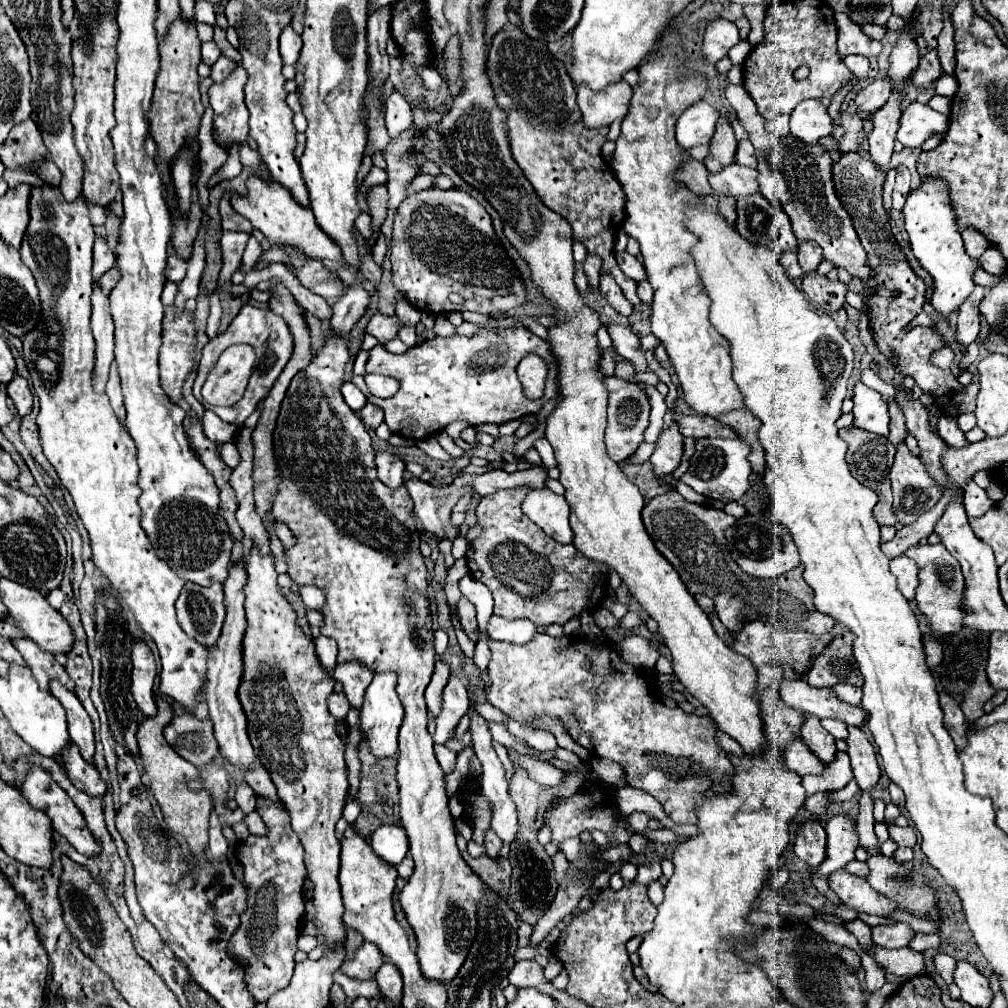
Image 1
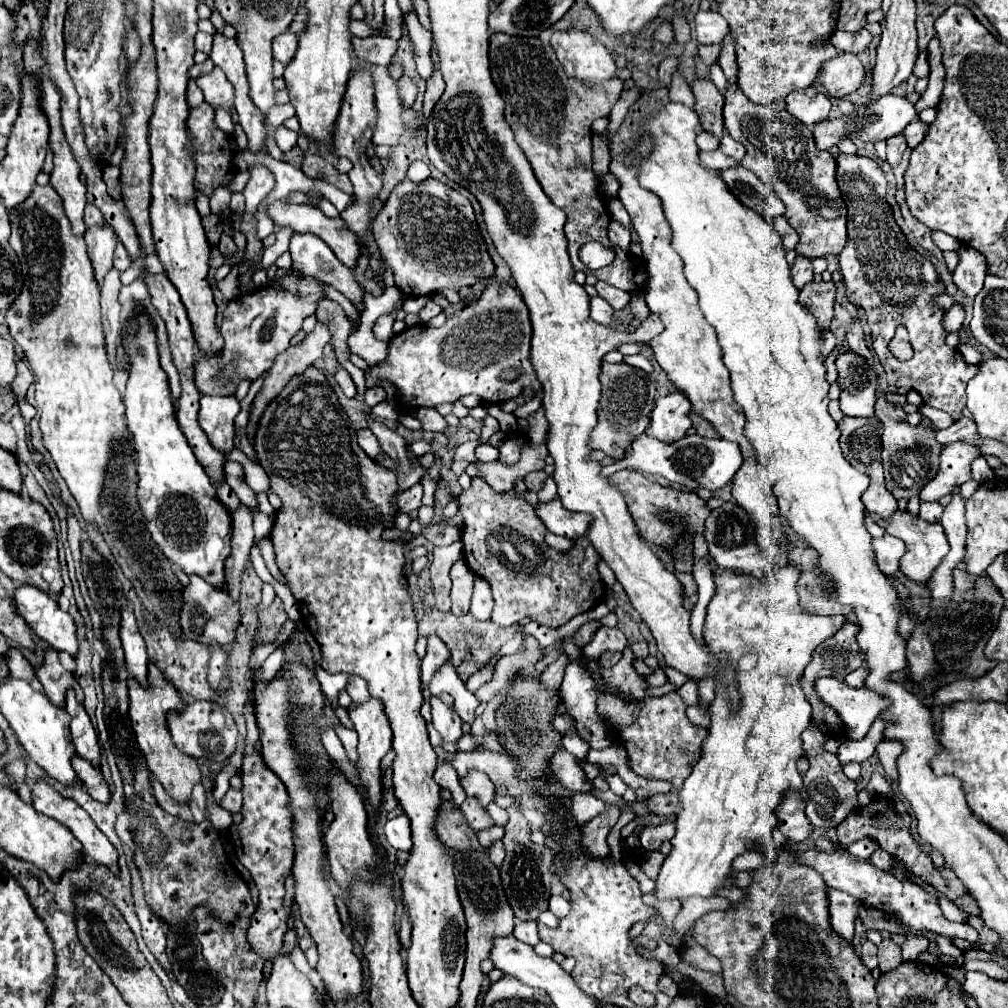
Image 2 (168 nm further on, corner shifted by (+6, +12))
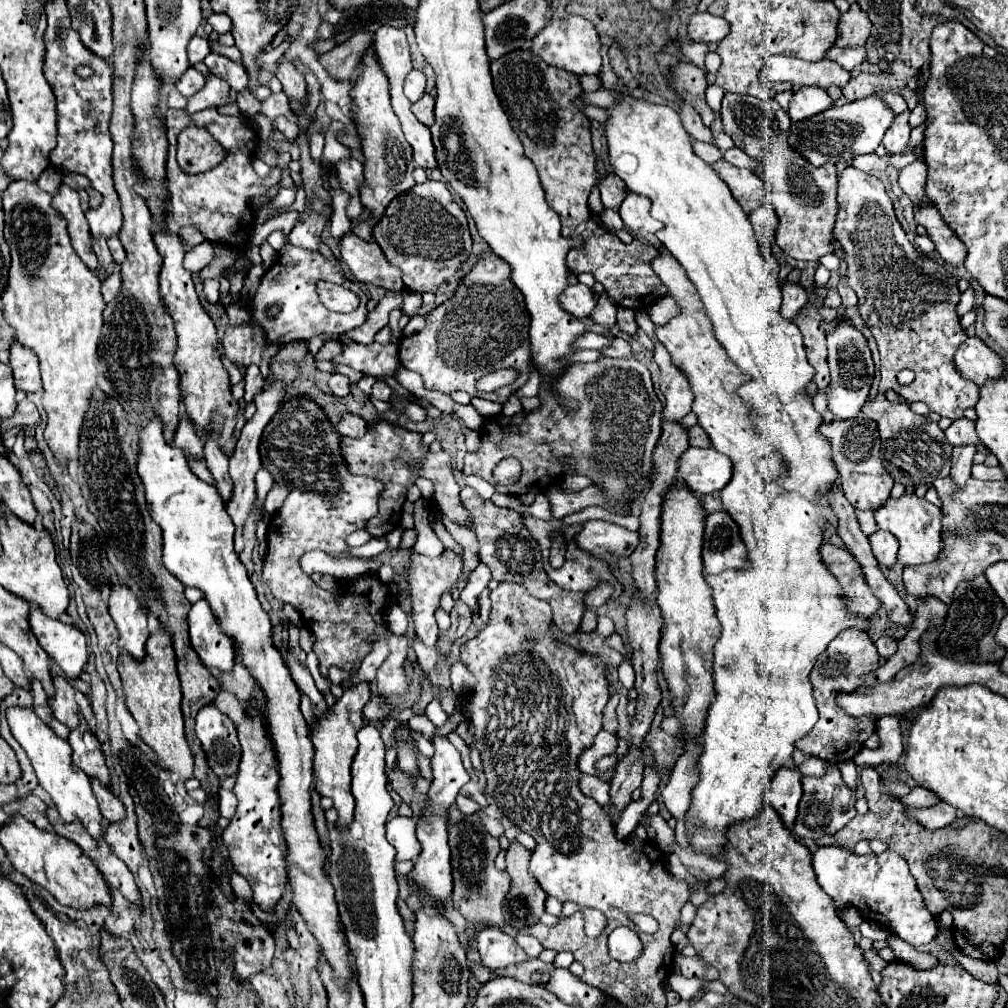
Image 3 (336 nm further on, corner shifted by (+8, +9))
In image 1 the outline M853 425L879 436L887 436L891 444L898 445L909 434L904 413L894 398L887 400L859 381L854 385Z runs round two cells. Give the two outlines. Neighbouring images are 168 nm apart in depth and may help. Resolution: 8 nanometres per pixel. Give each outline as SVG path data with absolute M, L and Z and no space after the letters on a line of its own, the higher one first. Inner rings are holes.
M861 381L854 385L853 394L853 425L879 436L888 436L890 416L887 400Z
M888 398L887 405L890 416L889 434L887 437L891 444L898 445L900 442L903 442L909 434L905 426L904 413L894 398Z

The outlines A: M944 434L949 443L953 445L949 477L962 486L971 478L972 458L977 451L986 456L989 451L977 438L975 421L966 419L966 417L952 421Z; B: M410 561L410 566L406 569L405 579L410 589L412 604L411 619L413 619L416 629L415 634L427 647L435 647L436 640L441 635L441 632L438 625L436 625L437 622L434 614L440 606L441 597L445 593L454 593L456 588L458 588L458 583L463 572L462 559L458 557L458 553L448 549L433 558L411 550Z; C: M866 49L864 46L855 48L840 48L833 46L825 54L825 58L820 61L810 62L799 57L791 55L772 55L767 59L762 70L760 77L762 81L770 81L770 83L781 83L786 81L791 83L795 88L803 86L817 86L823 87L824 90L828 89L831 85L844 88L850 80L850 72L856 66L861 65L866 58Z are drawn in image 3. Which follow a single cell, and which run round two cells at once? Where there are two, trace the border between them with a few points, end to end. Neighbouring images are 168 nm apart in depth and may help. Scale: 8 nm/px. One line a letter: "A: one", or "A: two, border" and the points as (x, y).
A: two, border (953, 447), (964, 443), (973, 443), (977, 450)
B: one
C: two, border (825, 58), (837, 62), (849, 72)

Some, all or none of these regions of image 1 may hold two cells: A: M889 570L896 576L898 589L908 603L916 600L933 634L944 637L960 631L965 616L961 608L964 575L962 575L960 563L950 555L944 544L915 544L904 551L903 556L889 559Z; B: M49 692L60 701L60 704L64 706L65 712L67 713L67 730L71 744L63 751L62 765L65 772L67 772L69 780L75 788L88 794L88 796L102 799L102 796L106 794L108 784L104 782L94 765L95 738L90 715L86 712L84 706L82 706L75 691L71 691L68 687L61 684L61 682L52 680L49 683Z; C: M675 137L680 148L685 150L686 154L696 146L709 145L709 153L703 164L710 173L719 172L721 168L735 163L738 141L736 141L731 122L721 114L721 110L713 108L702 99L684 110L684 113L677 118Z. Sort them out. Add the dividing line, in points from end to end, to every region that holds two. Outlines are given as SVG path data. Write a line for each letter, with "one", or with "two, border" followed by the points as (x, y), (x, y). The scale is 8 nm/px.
A: two, border (904, 555), (909, 557), (918, 568), (915, 598)
B: two, border (71, 743), (76, 746), (83, 759), (93, 763)
C: two, border (721, 114), (715, 124), (714, 133), (709, 140), (709, 144)

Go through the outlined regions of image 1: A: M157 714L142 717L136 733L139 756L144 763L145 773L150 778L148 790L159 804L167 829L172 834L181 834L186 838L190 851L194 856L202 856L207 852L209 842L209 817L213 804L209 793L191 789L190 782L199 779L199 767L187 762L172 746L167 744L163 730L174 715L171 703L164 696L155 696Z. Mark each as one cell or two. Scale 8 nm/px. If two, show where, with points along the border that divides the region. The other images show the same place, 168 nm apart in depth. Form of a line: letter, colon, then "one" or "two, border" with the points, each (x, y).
A: one

